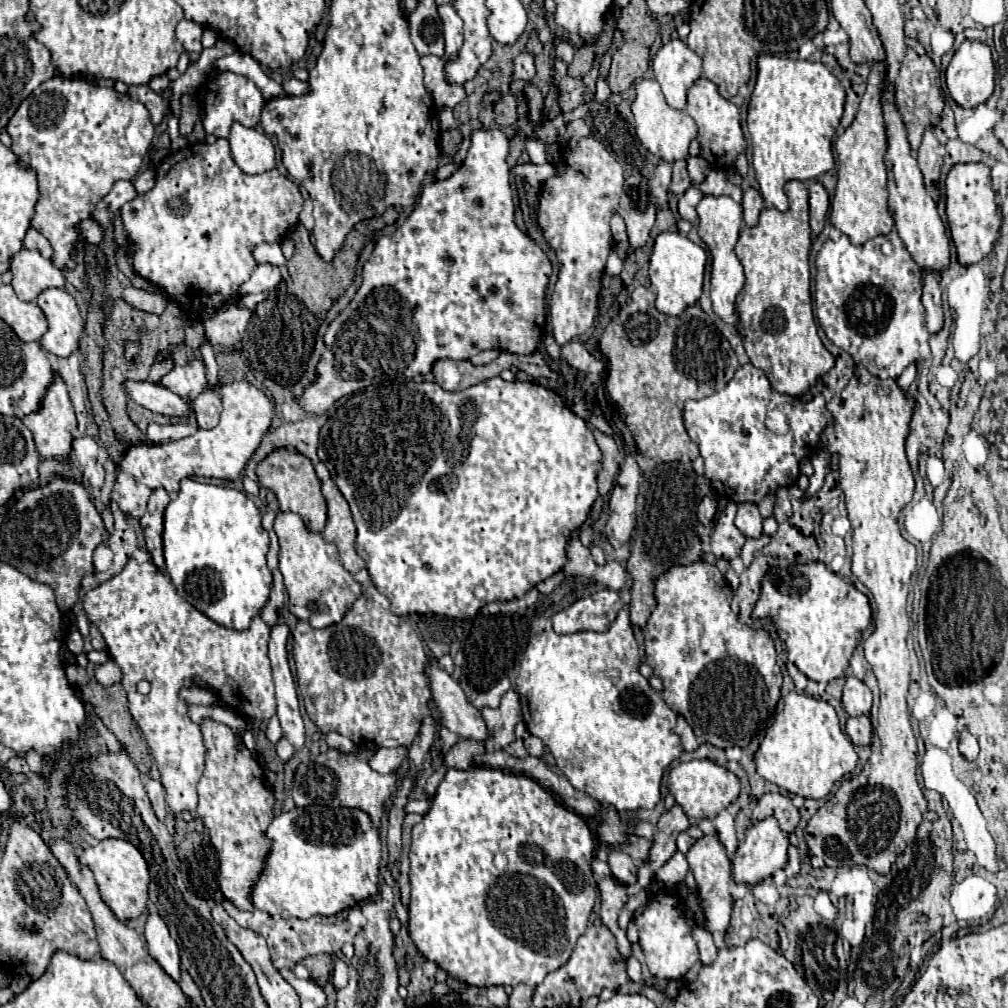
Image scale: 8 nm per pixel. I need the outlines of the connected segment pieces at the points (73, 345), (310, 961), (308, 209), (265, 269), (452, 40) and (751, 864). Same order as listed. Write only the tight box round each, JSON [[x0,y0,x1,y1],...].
[[36,289,84,357],[300,953,332,987],[300,199,314,235],[240,263,282,293],[438,5,464,61],[732,817,788,885]]

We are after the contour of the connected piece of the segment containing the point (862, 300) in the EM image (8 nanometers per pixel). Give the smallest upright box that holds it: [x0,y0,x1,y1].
[816,231,930,379]

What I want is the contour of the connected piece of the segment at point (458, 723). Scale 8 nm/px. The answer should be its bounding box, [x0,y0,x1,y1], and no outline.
[428,661,490,741]

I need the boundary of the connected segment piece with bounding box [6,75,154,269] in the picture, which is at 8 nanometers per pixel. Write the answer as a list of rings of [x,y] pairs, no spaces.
[[[54,75],[20,103],[20,107],[8,121],[6,131],[12,137],[10,149],[16,153],[20,165],[36,171],[40,199],[36,203],[32,227],[40,231],[54,247],[52,261],[58,269],[74,267],[72,251],[78,243],[74,227],[80,219],[92,215],[96,201],[100,201],[110,191],[114,181],[136,177],[154,137],[154,125],[150,121],[150,115],[142,103],[132,101],[128,95],[120,95],[112,87],[98,87],[80,77],[68,79],[62,75]]]

